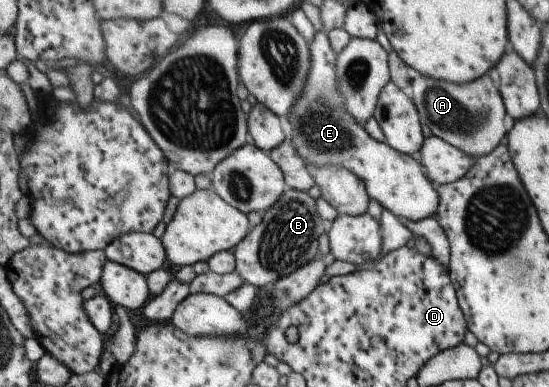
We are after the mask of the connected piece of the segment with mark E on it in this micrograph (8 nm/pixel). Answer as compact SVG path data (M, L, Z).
M319 30L310 41L311 67L307 74L306 84L302 94L298 97L295 105L288 115L289 139L297 148L297 153L304 157L308 165L323 168L327 166L341 166L351 170L360 177L366 185L371 199L377 201L385 210L389 210L397 217L404 220L421 221L424 218L435 217L440 204L440 193L430 177L423 169L423 165L417 156L401 153L393 149L389 144L373 139L363 124L346 108L345 96L338 88L338 55L332 46L329 34Z

